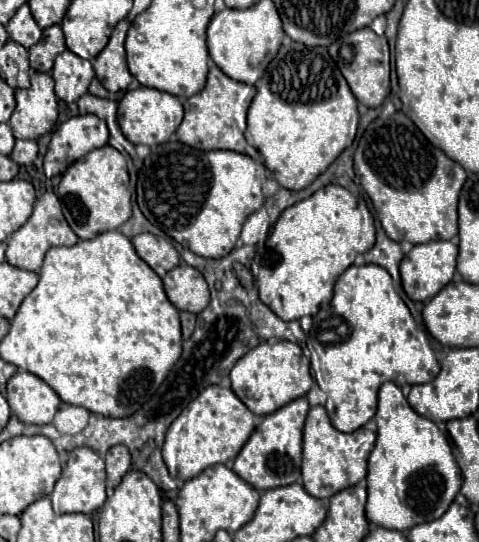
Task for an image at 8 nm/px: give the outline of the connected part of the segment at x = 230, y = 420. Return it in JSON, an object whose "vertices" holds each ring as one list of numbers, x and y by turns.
{"vertices":[[222,386,204,388,180,416,170,424,166,432,166,442,162,446,164,462,170,476,176,480,190,480,198,476,204,468,212,464,226,464,238,456,250,434,254,432,258,416,250,412,244,402,230,390]]}

